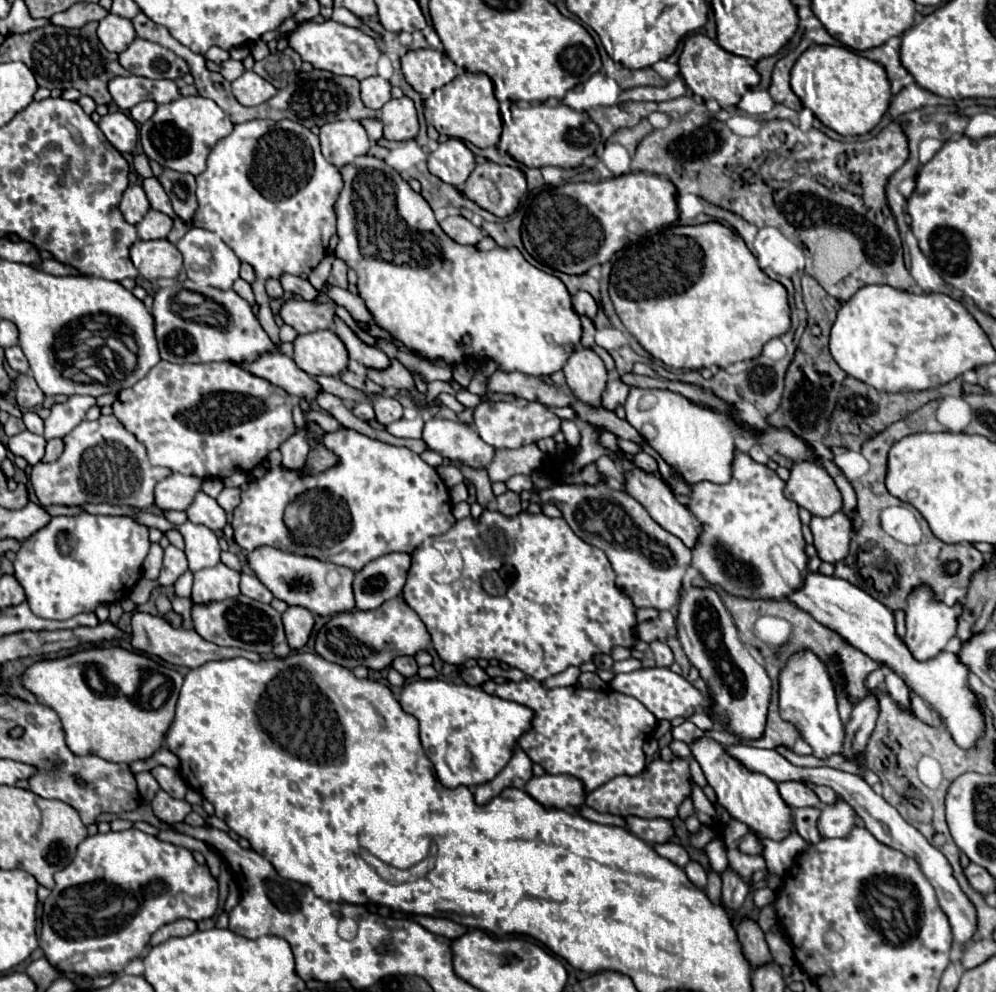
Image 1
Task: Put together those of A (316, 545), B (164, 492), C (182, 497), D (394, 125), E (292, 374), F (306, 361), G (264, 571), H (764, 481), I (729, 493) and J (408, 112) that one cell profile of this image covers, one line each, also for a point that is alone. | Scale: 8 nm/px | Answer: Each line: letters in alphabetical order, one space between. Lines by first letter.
A
B C
D J
E
F
G
H I

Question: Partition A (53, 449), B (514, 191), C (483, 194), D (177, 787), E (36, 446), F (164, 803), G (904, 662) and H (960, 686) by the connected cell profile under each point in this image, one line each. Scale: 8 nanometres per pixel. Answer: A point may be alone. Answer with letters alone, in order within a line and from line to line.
A
B C
D
E
F
G H

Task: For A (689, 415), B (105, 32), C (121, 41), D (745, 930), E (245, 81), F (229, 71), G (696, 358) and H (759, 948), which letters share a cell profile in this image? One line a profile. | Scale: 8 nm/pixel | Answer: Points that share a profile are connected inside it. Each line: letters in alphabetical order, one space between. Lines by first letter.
A
B C
D H
E
F
G

